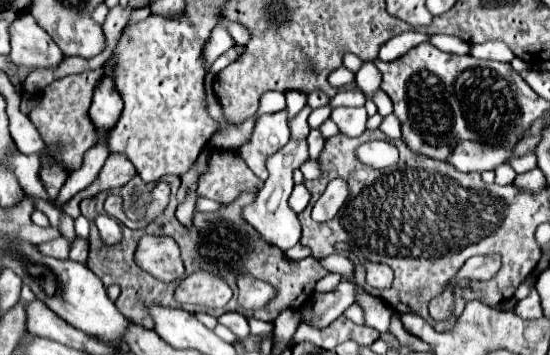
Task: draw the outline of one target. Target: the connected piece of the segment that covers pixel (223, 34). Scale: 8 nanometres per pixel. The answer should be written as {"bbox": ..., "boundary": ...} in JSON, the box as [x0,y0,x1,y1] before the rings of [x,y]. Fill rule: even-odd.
{"bbox":[205,24,235,66],"boundary":[[[223,24],[215,26],[211,32],[211,38],[209,38],[209,44],[205,46],[205,58],[207,58],[209,66],[217,60],[217,56],[221,56],[225,50],[229,50],[233,46],[235,46],[235,40],[227,32],[227,28]]]}

